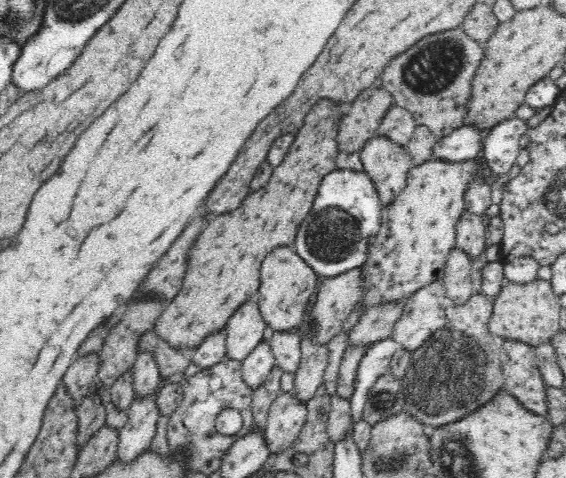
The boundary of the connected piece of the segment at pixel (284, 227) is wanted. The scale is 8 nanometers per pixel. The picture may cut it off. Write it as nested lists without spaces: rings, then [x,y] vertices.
[[[333,100],[317,101],[317,105],[313,105],[309,115],[305,117],[303,127],[297,131],[289,147],[289,153],[285,153],[285,159],[275,167],[270,180],[263,188],[251,193],[241,203],[239,209],[215,217],[205,227],[205,231],[197,237],[195,247],[189,251],[189,267],[187,267],[185,283],[182,285],[183,289],[159,315],[153,327],[153,331],[167,341],[169,346],[192,352],[211,332],[223,330],[228,319],[235,313],[235,309],[257,293],[261,261],[269,255],[271,247],[289,245],[295,241],[299,226],[311,211],[322,179],[337,168],[336,159],[340,151],[337,148],[336,137],[342,117],[341,107]]]

